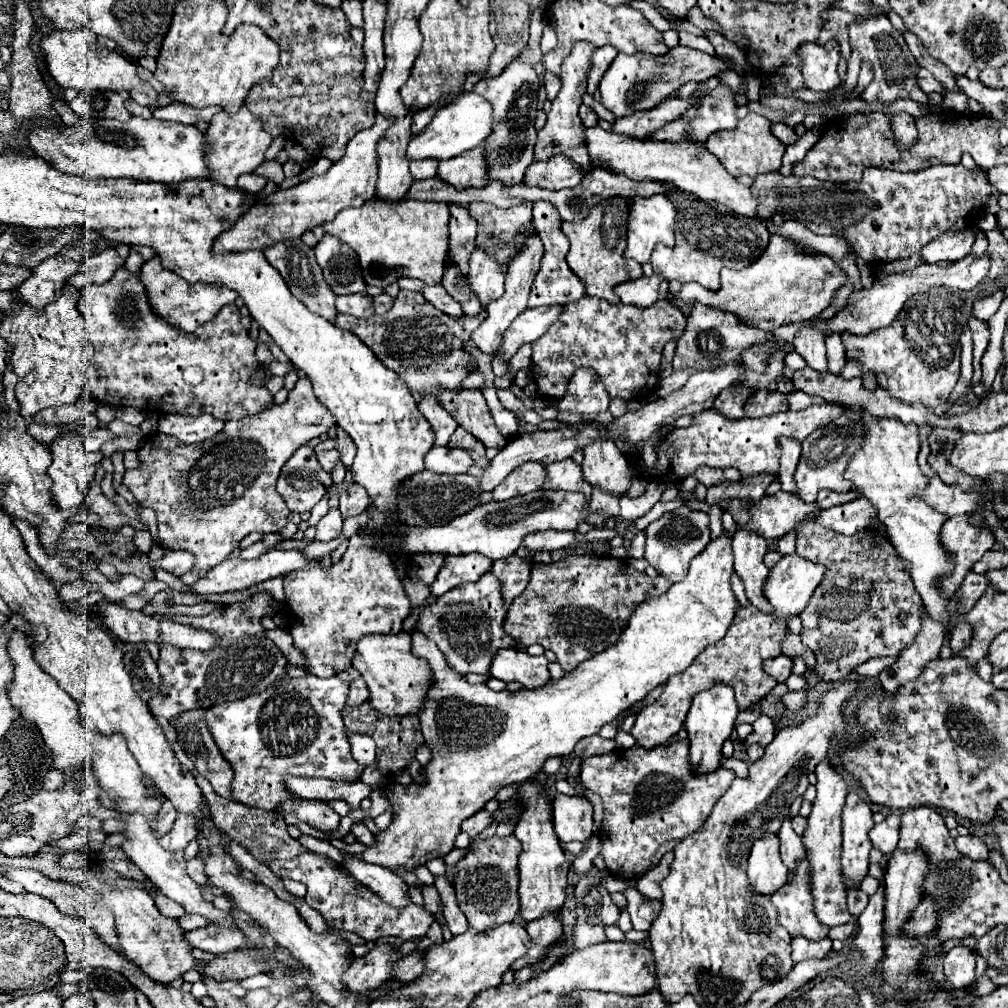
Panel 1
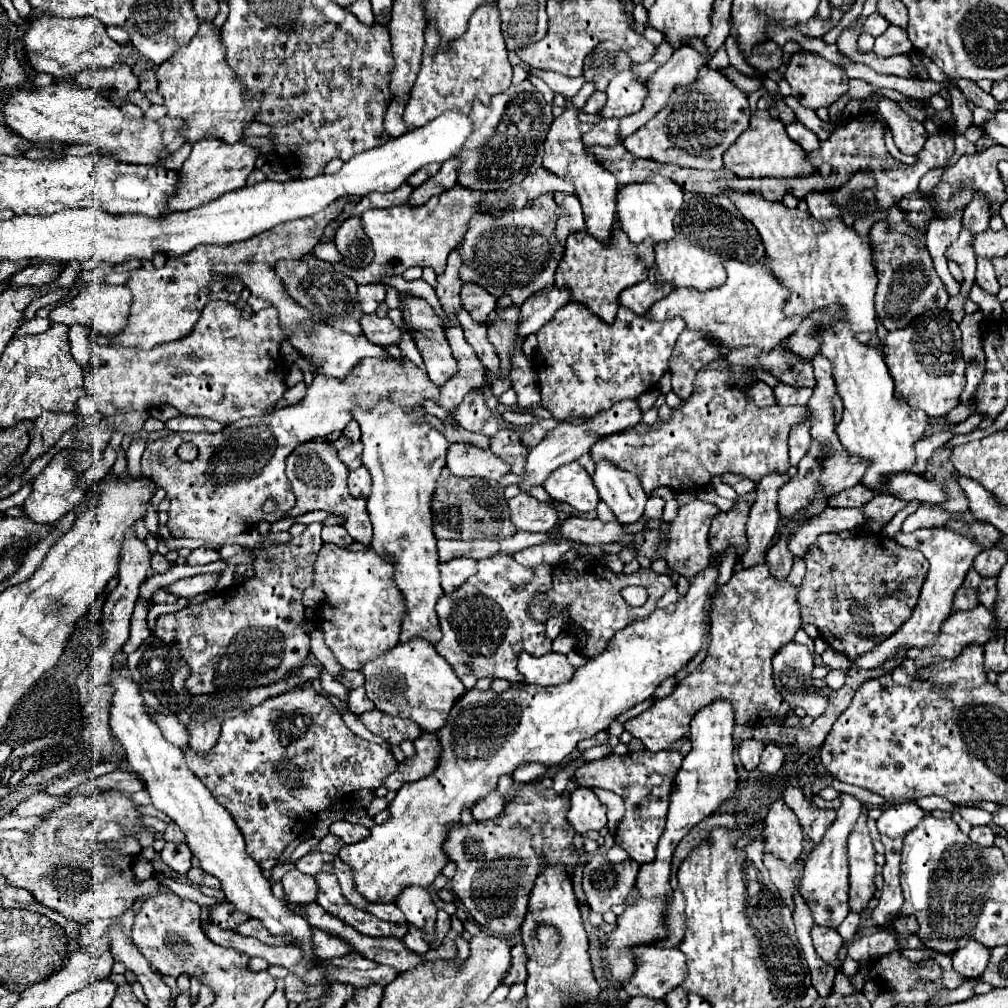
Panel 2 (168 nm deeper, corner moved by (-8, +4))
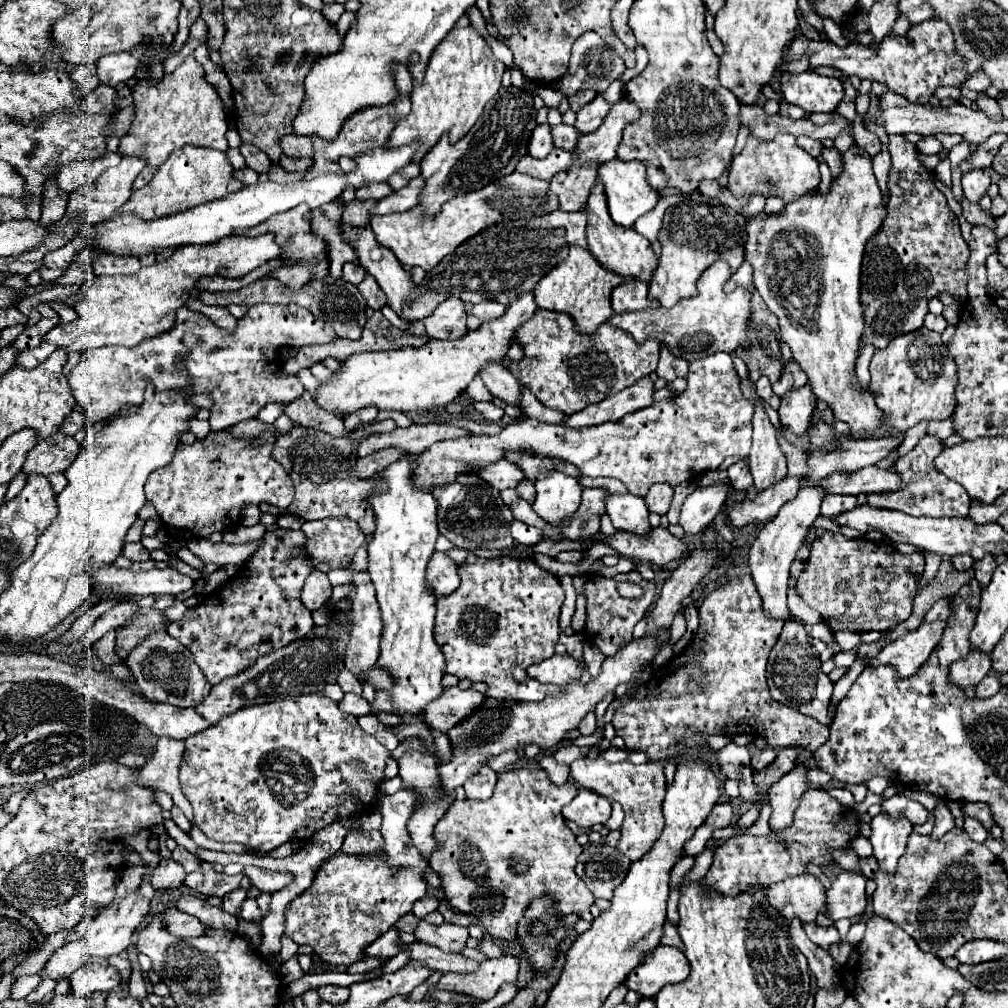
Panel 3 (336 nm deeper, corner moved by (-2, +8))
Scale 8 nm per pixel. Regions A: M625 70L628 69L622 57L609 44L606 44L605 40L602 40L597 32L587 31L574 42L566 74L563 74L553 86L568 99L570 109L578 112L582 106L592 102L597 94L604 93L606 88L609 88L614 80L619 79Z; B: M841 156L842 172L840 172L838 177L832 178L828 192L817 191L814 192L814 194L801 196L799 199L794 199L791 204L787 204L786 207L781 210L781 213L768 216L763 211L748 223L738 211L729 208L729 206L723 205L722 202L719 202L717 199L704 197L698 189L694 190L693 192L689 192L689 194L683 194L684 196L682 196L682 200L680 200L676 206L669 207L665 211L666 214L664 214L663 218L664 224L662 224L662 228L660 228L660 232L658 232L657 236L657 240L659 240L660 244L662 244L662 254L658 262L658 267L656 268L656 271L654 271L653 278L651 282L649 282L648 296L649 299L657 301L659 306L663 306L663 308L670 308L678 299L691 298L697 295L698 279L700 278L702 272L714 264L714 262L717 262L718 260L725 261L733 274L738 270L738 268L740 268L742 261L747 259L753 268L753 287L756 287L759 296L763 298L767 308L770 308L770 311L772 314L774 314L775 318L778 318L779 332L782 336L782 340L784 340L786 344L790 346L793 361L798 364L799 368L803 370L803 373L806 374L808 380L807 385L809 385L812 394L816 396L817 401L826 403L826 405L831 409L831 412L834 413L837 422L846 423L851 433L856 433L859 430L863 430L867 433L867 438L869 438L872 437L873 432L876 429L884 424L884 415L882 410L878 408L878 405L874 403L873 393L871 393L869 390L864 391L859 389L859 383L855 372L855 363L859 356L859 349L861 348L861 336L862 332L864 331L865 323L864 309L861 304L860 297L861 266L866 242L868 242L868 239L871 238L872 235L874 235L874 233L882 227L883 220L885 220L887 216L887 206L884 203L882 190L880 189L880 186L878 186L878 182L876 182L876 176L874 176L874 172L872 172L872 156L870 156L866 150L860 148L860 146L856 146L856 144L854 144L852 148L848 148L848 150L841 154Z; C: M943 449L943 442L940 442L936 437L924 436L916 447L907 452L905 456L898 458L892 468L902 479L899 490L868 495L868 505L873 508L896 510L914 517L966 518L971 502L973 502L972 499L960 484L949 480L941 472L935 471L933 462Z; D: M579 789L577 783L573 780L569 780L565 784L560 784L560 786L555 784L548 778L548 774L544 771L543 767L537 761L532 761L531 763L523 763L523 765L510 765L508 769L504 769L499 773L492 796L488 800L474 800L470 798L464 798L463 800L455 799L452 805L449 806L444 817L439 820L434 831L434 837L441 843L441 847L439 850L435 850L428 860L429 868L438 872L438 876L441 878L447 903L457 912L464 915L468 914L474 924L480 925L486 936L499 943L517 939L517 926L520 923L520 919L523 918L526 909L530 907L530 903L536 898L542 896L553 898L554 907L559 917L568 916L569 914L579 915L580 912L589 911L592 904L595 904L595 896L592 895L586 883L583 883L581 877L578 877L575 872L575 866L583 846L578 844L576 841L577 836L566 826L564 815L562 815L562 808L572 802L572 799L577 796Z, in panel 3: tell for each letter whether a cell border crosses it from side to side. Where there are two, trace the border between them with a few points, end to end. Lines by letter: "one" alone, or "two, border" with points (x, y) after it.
A: two, border (597, 93), (593, 90), (578, 90), (567, 98)
B: two, border (747, 223), (747, 240), (744, 244), (745, 258)
C: one
D: one

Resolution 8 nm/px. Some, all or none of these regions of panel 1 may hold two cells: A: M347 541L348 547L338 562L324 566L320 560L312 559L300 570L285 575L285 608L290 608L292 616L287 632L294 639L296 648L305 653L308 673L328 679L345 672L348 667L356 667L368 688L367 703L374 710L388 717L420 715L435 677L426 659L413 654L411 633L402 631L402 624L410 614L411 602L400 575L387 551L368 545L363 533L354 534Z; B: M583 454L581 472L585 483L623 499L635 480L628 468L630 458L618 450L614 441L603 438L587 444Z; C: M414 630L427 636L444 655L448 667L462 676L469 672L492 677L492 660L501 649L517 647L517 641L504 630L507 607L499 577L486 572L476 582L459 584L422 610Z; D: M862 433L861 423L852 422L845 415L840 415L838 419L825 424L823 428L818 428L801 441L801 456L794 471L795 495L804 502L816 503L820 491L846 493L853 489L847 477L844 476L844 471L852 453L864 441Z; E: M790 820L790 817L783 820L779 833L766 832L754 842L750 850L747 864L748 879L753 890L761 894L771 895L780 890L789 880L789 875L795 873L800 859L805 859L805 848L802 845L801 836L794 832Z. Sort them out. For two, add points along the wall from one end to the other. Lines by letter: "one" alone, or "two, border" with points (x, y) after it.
A: two, border (401, 631), (397, 633), (371, 633), (364, 635), (356, 643), (351, 660), (352, 666)
B: one
C: one
D: one
E: two, border (779, 833), (778, 851), (781, 861), (790, 873)

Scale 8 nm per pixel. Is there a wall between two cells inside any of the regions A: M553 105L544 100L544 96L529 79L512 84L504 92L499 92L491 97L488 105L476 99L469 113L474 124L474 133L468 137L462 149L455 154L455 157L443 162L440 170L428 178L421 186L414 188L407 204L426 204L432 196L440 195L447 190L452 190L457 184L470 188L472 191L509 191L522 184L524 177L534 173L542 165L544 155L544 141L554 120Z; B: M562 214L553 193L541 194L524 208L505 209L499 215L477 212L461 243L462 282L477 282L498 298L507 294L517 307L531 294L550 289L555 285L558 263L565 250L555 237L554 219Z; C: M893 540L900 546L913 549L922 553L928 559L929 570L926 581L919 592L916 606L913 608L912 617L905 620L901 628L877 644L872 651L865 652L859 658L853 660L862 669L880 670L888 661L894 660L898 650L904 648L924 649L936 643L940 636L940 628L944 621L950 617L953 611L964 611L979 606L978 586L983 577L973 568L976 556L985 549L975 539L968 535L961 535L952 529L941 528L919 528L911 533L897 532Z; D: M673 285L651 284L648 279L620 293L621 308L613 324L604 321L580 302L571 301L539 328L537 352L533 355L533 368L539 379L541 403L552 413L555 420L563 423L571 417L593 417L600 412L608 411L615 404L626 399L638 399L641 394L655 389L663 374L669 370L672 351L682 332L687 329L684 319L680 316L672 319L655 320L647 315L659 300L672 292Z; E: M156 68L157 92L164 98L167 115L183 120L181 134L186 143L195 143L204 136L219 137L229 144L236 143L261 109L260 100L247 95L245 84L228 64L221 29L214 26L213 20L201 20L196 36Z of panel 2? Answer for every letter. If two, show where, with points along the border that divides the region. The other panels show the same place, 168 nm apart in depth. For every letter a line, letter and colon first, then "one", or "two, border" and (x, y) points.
A: two, border (454, 157), (459, 160), (456, 171), (456, 181), (458, 183)
B: one
C: two, border (972, 566), (966, 572), (961, 586), (955, 592), (953, 597), (954, 610)
D: two, border (621, 307), (628, 307), (637, 313), (644, 313), (646, 315)
E: one

